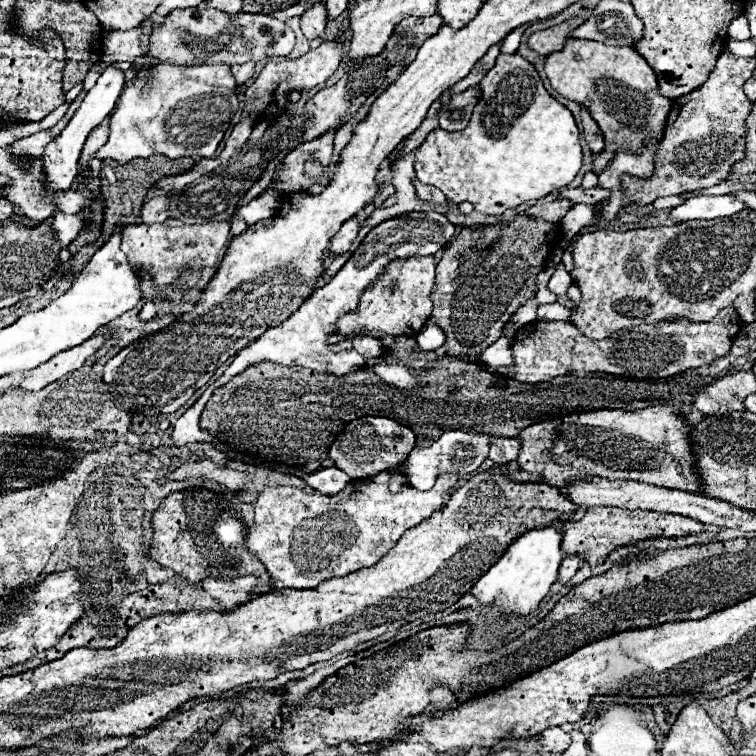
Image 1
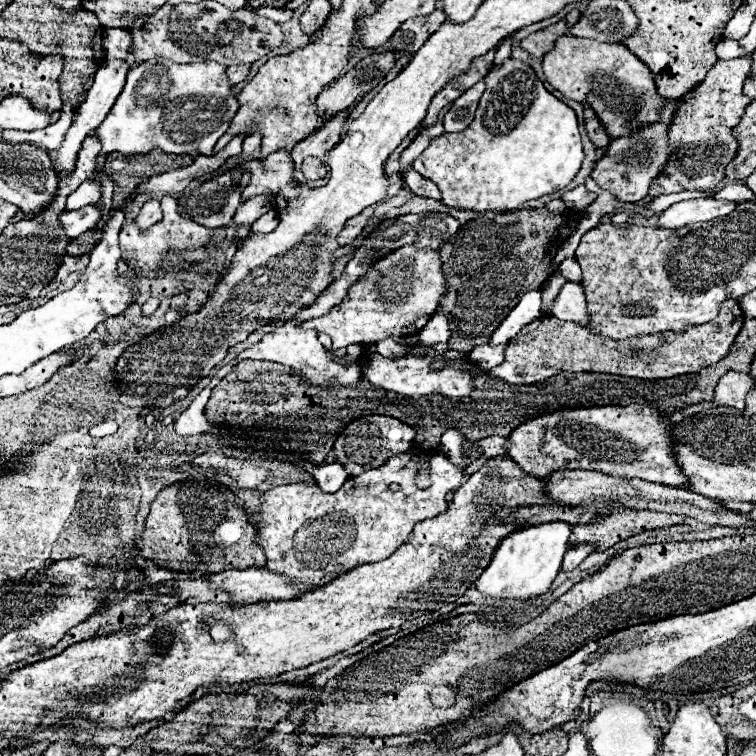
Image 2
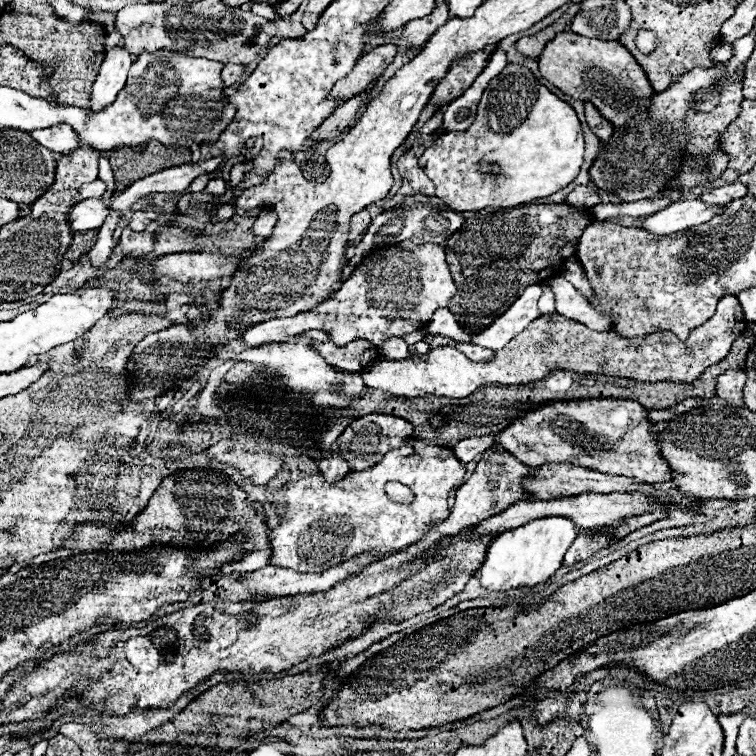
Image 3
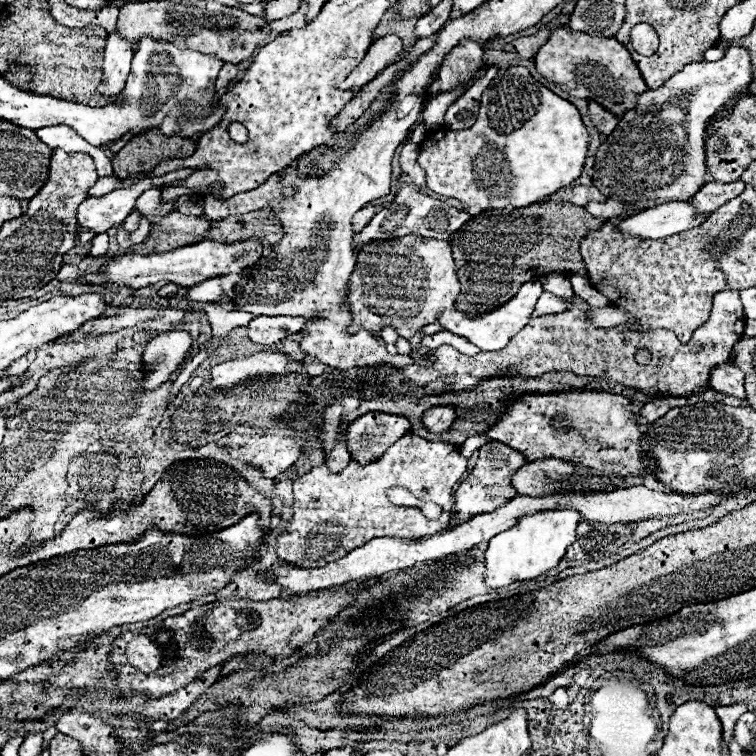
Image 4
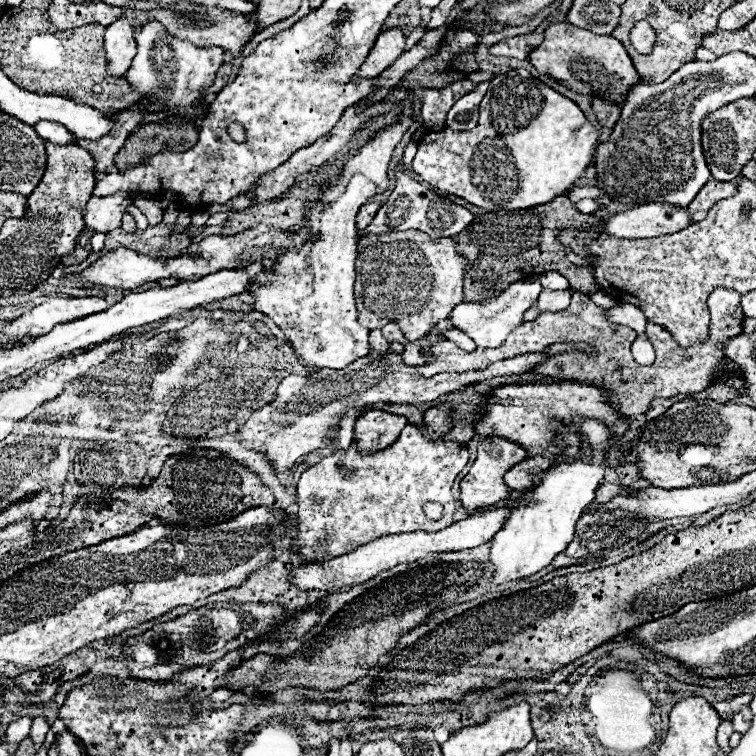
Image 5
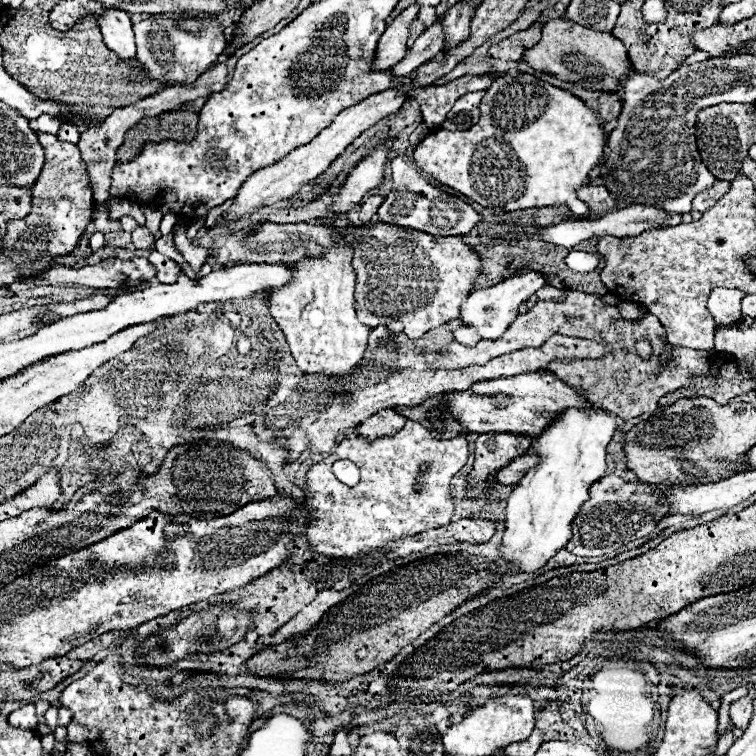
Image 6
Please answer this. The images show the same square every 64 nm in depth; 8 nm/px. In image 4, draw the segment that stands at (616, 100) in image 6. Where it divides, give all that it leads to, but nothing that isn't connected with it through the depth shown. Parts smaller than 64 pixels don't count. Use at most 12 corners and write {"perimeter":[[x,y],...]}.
{"perimeter":[[588,102],[588,116],[602,136],[608,136],[618,120],[596,102]]}

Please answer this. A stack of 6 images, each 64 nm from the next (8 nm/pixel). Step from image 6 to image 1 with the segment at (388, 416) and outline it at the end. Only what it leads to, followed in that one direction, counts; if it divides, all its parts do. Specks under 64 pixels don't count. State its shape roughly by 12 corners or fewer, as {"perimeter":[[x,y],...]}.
{"perimeter":[[362,416],[344,426],[328,458],[352,478],[400,466],[414,432]]}

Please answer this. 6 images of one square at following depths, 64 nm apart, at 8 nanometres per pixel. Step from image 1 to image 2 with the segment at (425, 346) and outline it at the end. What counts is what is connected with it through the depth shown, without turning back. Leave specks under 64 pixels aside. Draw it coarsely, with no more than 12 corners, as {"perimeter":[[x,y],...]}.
{"perimeter":[[436,314],[420,330],[418,342],[448,342],[448,320]]}

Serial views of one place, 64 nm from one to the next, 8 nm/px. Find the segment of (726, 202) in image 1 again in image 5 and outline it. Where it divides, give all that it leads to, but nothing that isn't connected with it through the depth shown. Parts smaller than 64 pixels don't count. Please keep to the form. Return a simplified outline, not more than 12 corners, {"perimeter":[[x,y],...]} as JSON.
{"perimeter":[[644,204],[604,220],[596,232],[648,238],[692,224],[688,208]]}

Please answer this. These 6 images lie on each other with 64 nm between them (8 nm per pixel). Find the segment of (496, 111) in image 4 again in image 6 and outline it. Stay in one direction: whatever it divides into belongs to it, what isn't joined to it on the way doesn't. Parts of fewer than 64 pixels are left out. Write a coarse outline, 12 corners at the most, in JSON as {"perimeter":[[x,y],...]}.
{"perimeter":[[502,74],[426,178],[498,212],[566,204],[606,138],[580,98]]}

